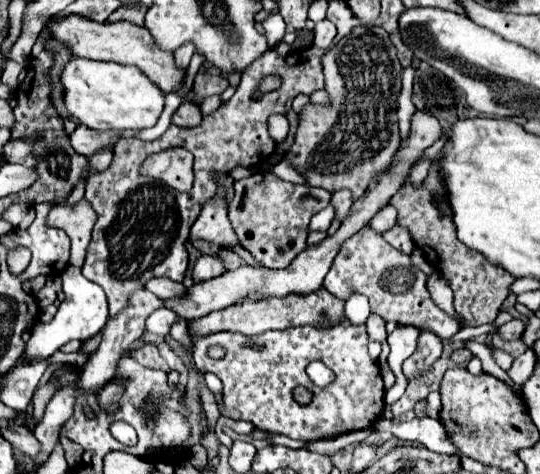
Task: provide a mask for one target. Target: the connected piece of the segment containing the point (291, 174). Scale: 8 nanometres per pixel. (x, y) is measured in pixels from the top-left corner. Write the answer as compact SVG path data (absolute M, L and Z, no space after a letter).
M281 160L281 164L273 166L271 172L287 182L293 182L293 184L305 184L305 176L301 176L297 170L293 170L293 164L287 164L287 160Z

